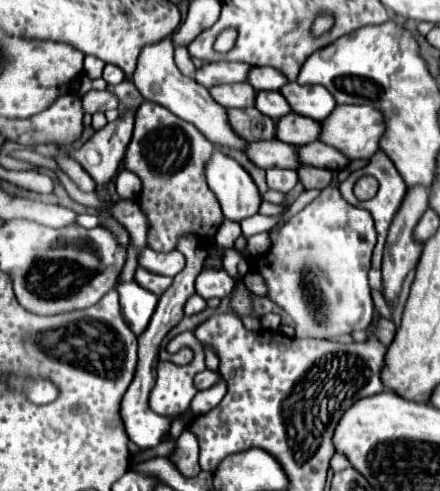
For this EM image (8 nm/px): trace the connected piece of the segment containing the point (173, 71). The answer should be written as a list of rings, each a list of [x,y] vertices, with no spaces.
[[[164,38],[158,44],[146,46],[140,52],[140,60],[138,60],[138,68],[136,74],[132,76],[132,82],[136,84],[136,88],[140,90],[140,94],[150,100],[156,102],[164,108],[168,108],[172,114],[176,114],[178,118],[194,124],[206,140],[210,140],[212,144],[220,144],[220,146],[228,146],[228,148],[236,148],[240,152],[246,152],[248,142],[242,140],[230,126],[228,122],[228,112],[224,106],[220,106],[216,100],[212,100],[210,92],[202,86],[196,84],[196,80],[186,78],[174,64],[174,44],[170,38]]]

